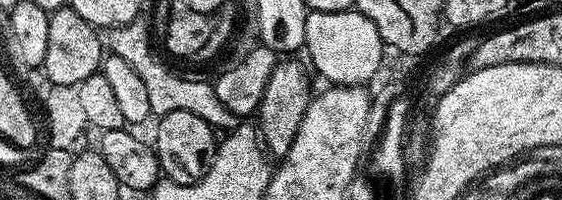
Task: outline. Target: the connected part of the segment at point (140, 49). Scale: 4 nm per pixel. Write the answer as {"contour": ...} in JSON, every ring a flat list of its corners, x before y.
{"contour":[[144,19,116,26,108,30,107,49,112,56,127,59,127,63,135,67,136,74,139,75,139,79,143,79,143,84,147,87,151,114,162,117,171,111,191,111,191,115,199,115,199,119,203,119,214,129,230,130,237,126,239,118,231,111,227,111,223,103,219,103,213,86,208,80,192,81,189,77,180,77,179,74,172,73,163,62,153,58,153,49,149,46,149,33,151,34,150,22]]}

